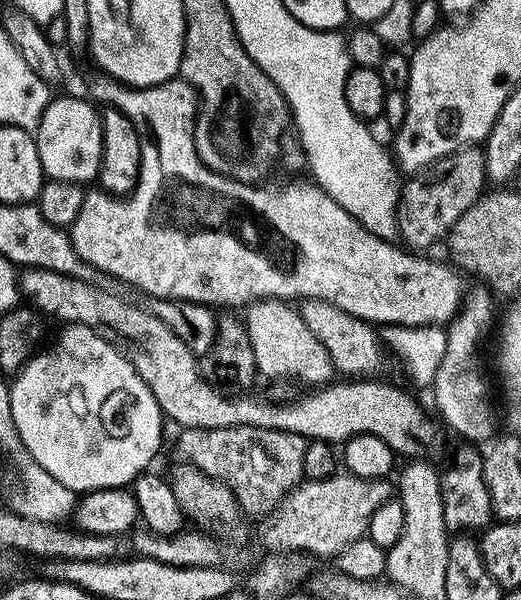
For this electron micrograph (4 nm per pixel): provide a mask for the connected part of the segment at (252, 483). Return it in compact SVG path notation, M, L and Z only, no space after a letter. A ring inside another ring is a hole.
M181 428L181 437L177 448L181 451L180 459L187 464L194 464L209 476L214 476L225 484L237 499L238 509L249 516L268 517L274 513L281 500L303 480L303 450L307 443L304 436L294 432L280 432L274 428Z

